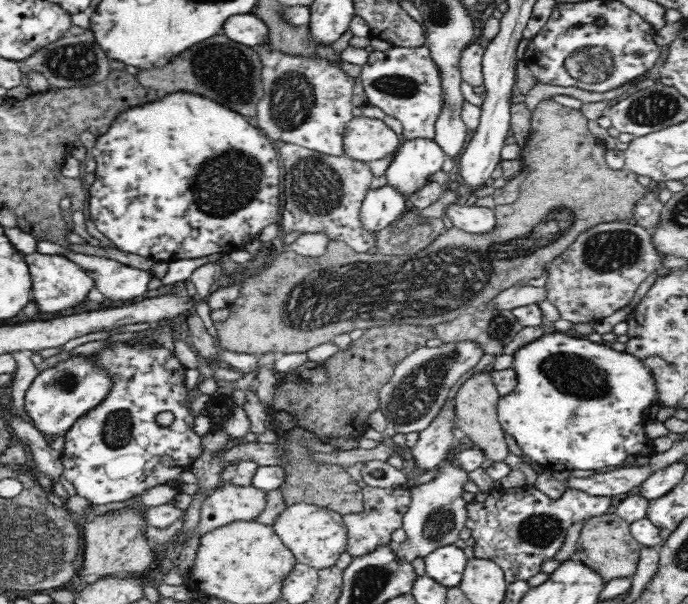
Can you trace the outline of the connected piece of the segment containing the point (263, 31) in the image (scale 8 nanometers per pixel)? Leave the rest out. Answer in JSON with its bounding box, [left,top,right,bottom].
[220,12,269,48]

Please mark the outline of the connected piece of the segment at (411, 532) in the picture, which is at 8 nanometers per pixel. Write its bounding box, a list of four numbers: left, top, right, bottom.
[395,440,470,562]

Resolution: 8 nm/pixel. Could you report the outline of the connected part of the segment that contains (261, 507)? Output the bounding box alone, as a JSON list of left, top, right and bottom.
[195,482,268,535]

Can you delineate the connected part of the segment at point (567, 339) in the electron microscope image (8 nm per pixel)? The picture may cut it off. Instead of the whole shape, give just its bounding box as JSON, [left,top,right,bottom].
[498,332,658,471]

